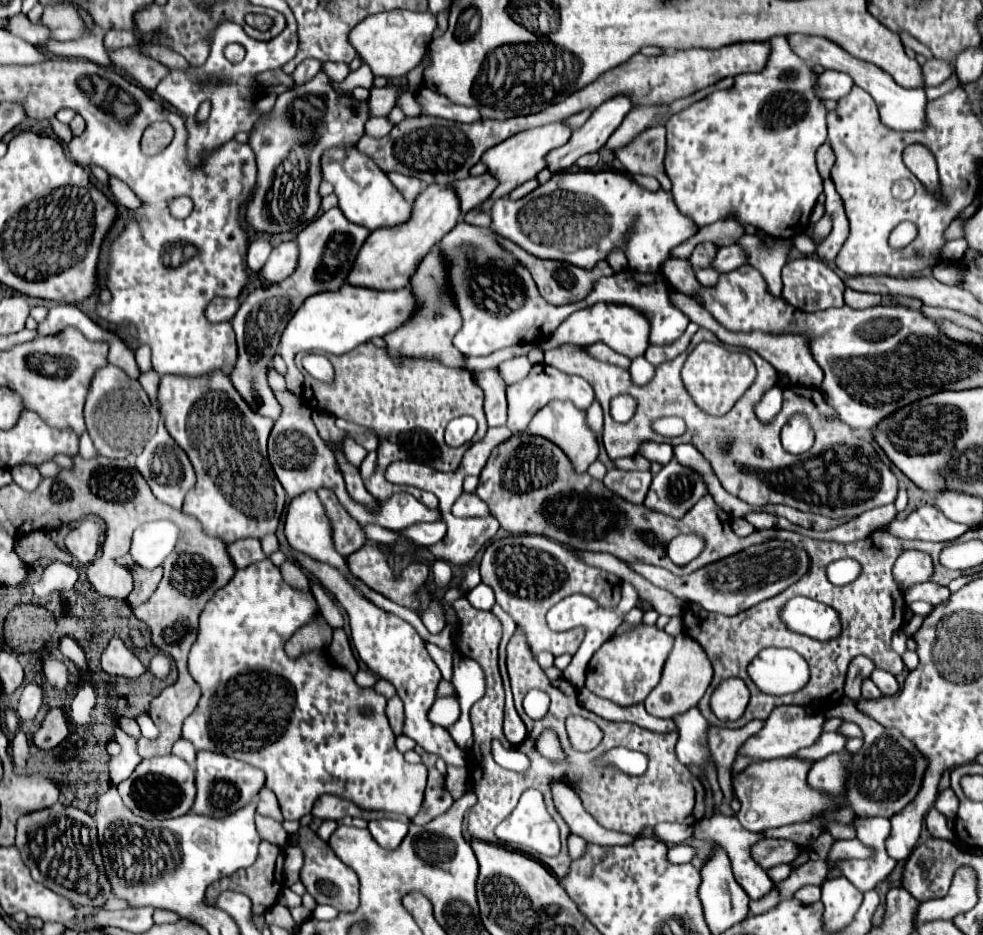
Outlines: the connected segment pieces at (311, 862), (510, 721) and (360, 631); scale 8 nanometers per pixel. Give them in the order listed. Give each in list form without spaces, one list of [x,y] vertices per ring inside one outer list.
[[[301,828],[299,834],[291,836],[291,844],[297,844],[303,848],[305,854],[305,864],[301,868],[301,882],[305,884],[307,892],[319,902],[319,904],[329,904],[337,908],[339,912],[353,912],[359,906],[359,878],[357,874],[343,864],[331,846],[323,842],[311,828]]]
[[[505,684],[505,724],[503,724],[503,730],[505,730],[507,740],[513,746],[519,746],[527,736],[525,724],[519,718],[515,706],[513,706],[513,696],[511,696],[511,690],[509,690],[509,684]]]
[[[295,554],[295,556],[301,562],[301,566],[307,568],[307,572],[311,572],[345,608],[345,612],[349,616],[349,624],[351,624],[351,638],[359,652],[359,658],[371,668],[371,672],[375,672],[379,678],[389,680],[397,688],[397,696],[405,704],[403,736],[413,738],[421,748],[443,758],[445,764],[465,766],[465,752],[453,742],[449,732],[427,720],[427,712],[429,712],[431,704],[435,702],[435,688],[441,680],[441,672],[435,666],[435,662],[431,660],[431,656],[425,648],[425,642],[415,632],[415,628],[411,624],[407,624],[405,620],[401,620],[393,614],[387,614],[387,612],[379,610],[375,604],[371,604],[369,600],[365,600],[349,584],[349,580],[333,566],[325,566],[323,562],[315,562],[313,558],[303,556],[303,554]]]

